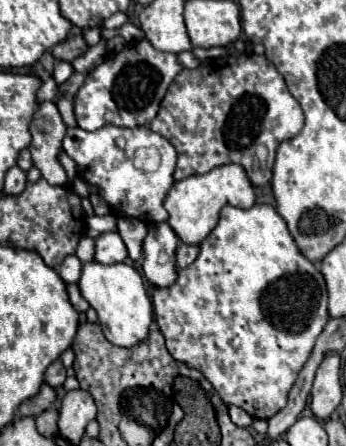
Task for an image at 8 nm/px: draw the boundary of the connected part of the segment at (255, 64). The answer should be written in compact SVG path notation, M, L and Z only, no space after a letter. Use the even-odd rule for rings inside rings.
M239 53L221 57L217 69L183 69L169 85L159 113L149 127L177 149L175 181L209 173L213 167L237 163L245 169L253 187L265 187L271 181L275 151L281 141L301 131L303 111L287 91L283 75L265 55ZM259 145L267 149L263 163L257 157Z

